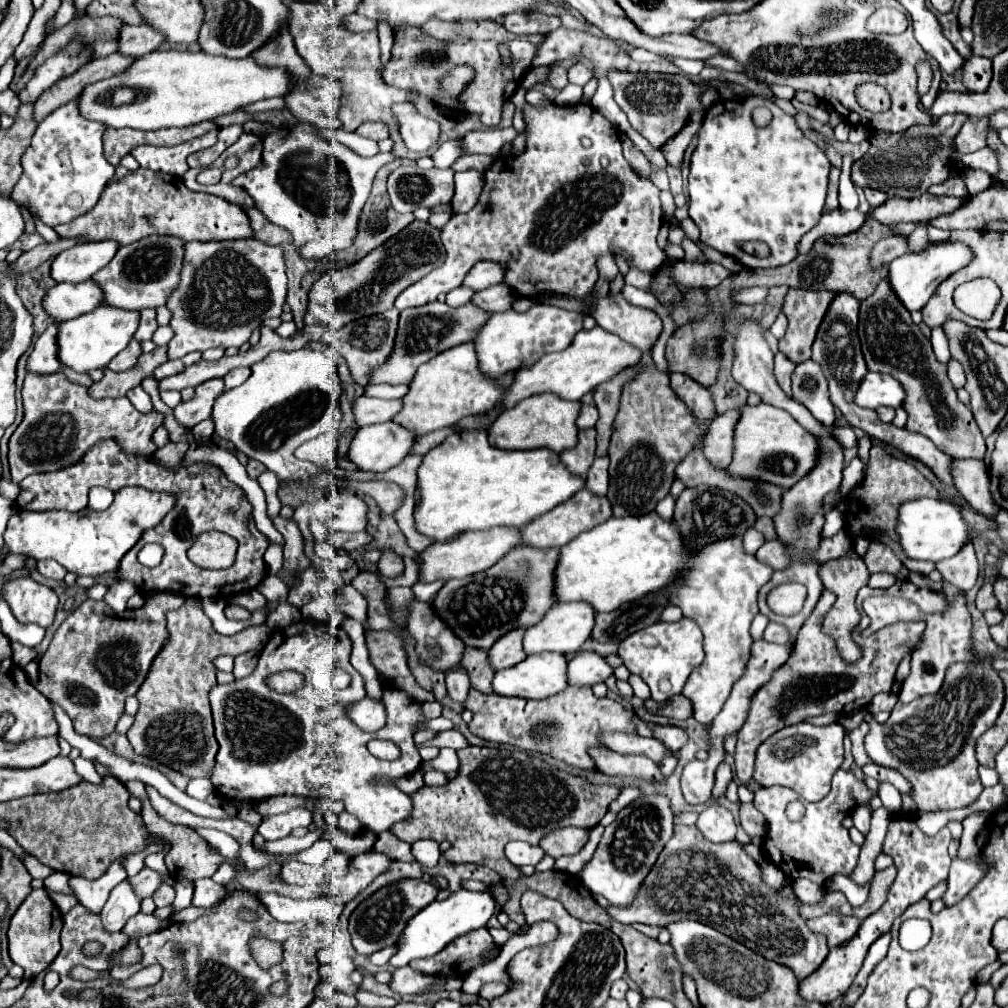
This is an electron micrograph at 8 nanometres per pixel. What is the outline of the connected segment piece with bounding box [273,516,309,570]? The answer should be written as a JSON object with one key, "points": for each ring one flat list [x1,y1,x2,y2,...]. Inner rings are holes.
{"points":[[275,518,273,526,283,534,285,538,285,548,283,548,283,566,285,570,303,570,309,566,307,556,303,554,303,536,295,524,295,520,285,520,285,518]]}

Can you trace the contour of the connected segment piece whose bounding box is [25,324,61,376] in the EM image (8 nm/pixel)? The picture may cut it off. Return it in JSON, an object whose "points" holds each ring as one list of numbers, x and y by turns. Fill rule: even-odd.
{"points":[[51,324,35,342,35,348,27,358,27,366,25,366,27,372,35,372,43,376,61,370,61,364,57,362,55,336,57,336,57,324]]}

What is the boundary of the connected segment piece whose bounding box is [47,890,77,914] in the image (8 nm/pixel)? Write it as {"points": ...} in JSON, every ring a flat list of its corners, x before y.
{"points":[[47,890,47,894,51,896,51,900,55,900,55,906,63,914,67,914,77,904,77,898,75,896,69,896,69,894,63,894,63,892,53,892,53,890]]}

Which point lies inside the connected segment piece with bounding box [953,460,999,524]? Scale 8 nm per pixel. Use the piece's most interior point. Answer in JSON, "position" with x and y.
{"position":[970,480]}

